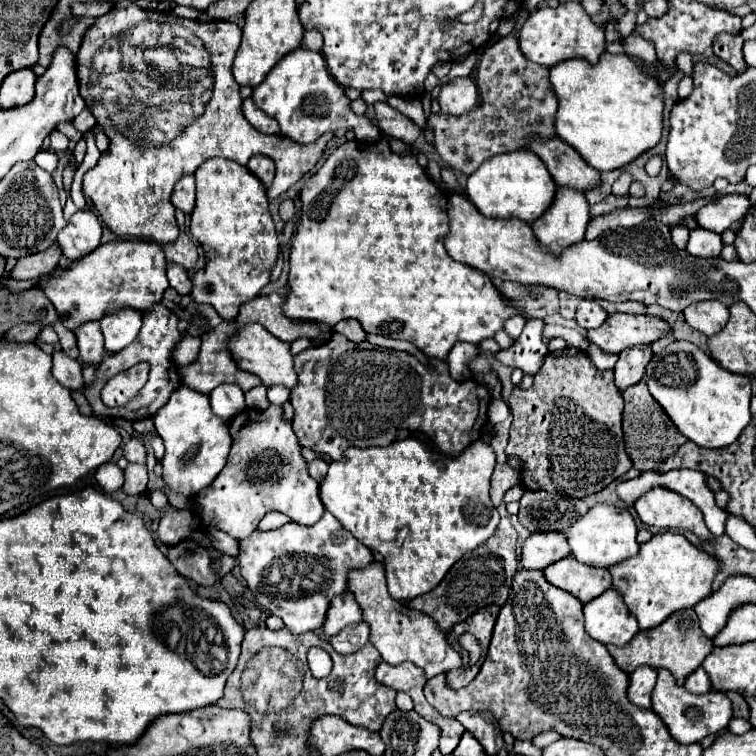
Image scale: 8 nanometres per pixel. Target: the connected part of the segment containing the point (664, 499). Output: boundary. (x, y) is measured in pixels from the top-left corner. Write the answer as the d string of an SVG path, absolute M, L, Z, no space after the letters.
M652 488L644 496L634 502L634 508L640 520L648 526L656 526L662 530L688 530L694 532L700 540L712 540L712 532L704 524L702 512L684 496L666 490L666 488Z

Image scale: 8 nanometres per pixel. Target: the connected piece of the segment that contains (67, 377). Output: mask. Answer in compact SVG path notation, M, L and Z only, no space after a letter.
M56 350L52 358L54 358L52 376L54 376L62 386L66 386L66 388L70 388L70 390L82 388L84 380L82 380L82 366L80 366L80 362L68 358L64 350Z

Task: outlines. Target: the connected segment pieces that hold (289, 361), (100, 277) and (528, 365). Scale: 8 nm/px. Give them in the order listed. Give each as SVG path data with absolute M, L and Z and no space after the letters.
M260 324L244 326L238 332L238 336L234 336L230 340L228 346L230 346L232 358L236 360L236 364L242 370L248 370L248 372L256 374L262 380L262 384L266 384L268 388L270 386L284 386L284 388L290 390L290 388L294 388L298 384L298 376L296 376L296 370L294 370L294 356L292 356L292 350L290 350L290 342L278 340L266 328L262 328Z
M116 240L116 242L106 242L96 248L96 252L90 252L88 256L82 256L76 260L70 268L66 270L56 270L50 276L40 276L36 278L36 288L42 288L46 292L48 300L54 304L60 322L68 330L76 330L80 324L100 320L108 308L134 308L134 310L148 310L152 304L162 300L164 290L168 288L168 278L166 278L166 259L164 251L159 244L146 242L146 240Z
M528 320L520 338L508 348L494 354L498 362L510 368L520 368L524 374L536 374L548 354L548 346L542 340L544 320Z

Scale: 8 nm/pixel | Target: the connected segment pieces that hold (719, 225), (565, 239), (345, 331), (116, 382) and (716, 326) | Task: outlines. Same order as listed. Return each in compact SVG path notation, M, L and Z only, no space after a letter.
M726 194L702 206L696 214L696 220L700 228L722 234L724 230L730 228L730 224L744 218L750 208L752 204L746 194Z
M556 188L556 196L554 196L552 206L536 222L532 222L532 230L534 230L536 238L540 240L540 244L544 244L548 250L558 254L566 246L584 240L588 222L590 222L590 204L586 200L586 194L572 192L572 188Z
M342 320L340 324L336 324L332 328L332 332L340 332L342 336L346 336L352 342L366 340L366 332L360 328L360 322L358 320Z
M136 364L116 374L101 392L101 398L108 407L124 406L133 399L140 388L148 382L149 364Z
M702 300L702 302L694 302L684 310L686 322L704 332L706 336L712 336L716 332L720 332L726 322L728 322L728 306L720 304L718 300Z

